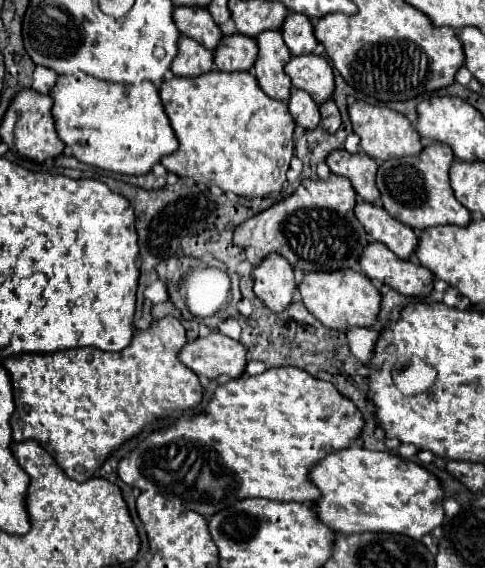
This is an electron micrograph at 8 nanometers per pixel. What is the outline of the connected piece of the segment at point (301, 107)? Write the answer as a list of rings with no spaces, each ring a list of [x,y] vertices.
[[[301,89],[291,91],[291,99],[289,99],[289,113],[293,115],[295,123],[299,123],[303,129],[315,129],[321,123],[321,113],[317,103]]]

